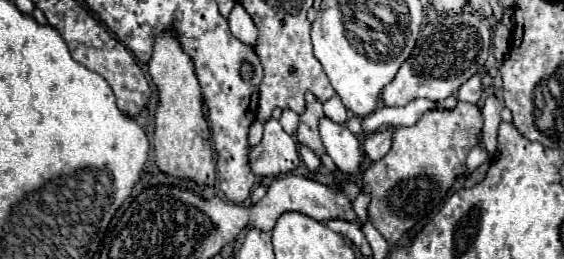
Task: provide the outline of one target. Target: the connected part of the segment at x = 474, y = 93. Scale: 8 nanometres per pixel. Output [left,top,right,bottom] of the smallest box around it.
[457,74,483,104]

